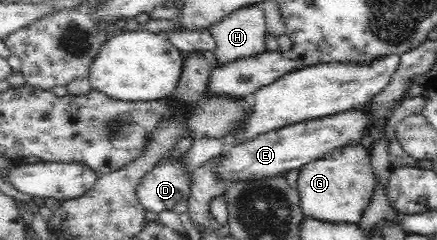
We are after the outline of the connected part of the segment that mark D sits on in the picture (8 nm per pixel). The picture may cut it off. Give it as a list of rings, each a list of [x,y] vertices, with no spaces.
[[[164,158],[158,165],[145,173],[141,183],[135,187],[139,205],[145,211],[173,211],[178,215],[187,212],[187,196],[191,180],[182,171],[180,158]]]

